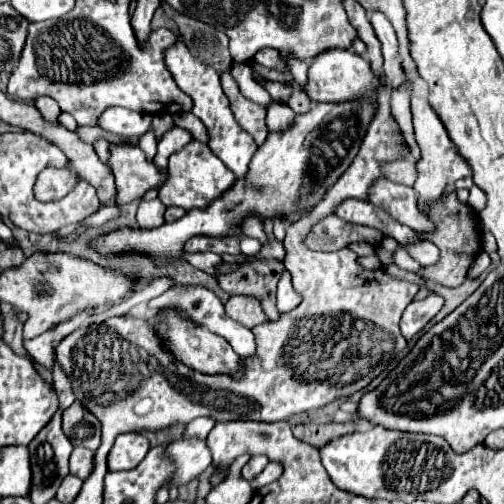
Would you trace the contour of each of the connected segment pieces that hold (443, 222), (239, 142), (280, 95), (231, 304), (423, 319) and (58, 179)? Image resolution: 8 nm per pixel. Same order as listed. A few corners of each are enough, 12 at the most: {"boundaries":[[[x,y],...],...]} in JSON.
{"boundaries":[[[451,191],[419,209],[439,263],[419,275],[459,287],[483,249],[477,211]],[[181,37],[165,65],[211,135],[211,151],[247,175],[257,143],[235,123],[215,69]],[[263,81],[260,85],[274,101],[287,102],[293,91],[291,85]],[[231,295],[225,313],[253,329],[267,321],[255,297]],[[429,293],[407,305],[400,320],[405,339],[417,335],[443,307]],[[45,169],[35,183],[39,201],[65,197],[75,185],[75,173]]]}

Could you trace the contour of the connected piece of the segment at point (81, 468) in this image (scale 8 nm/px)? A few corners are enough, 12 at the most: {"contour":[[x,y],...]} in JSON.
{"contour":[[75,447],[71,475],[85,479],[93,469],[93,453]]}

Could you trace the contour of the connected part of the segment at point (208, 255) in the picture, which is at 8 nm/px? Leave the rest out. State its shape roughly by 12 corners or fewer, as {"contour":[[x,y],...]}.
{"contour":[[183,249],[183,259],[193,267],[217,277],[213,251],[189,253]]}

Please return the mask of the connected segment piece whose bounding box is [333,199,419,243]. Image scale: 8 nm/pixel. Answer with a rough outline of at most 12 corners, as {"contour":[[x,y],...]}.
{"contour":[[345,199],[333,213],[347,223],[375,227],[399,243],[419,241],[383,209]]}

